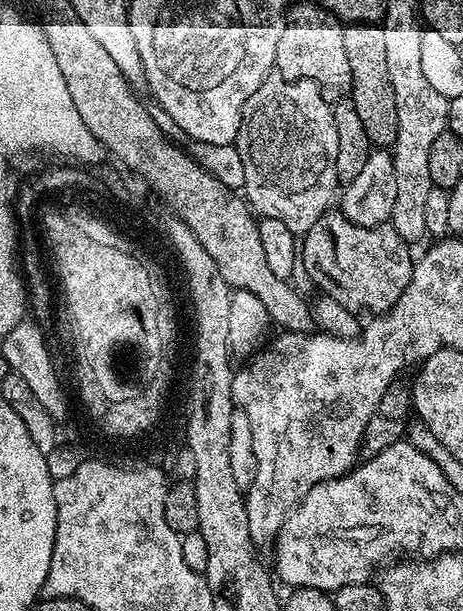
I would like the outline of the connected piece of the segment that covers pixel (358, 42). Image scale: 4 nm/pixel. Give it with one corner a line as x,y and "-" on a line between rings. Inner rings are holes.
348,23
342,35
346,47
346,60
350,63
352,92
350,100
362,127
366,127
369,142
376,147
391,147
396,144
396,96
390,79
390,67
386,67
386,31
380,23

